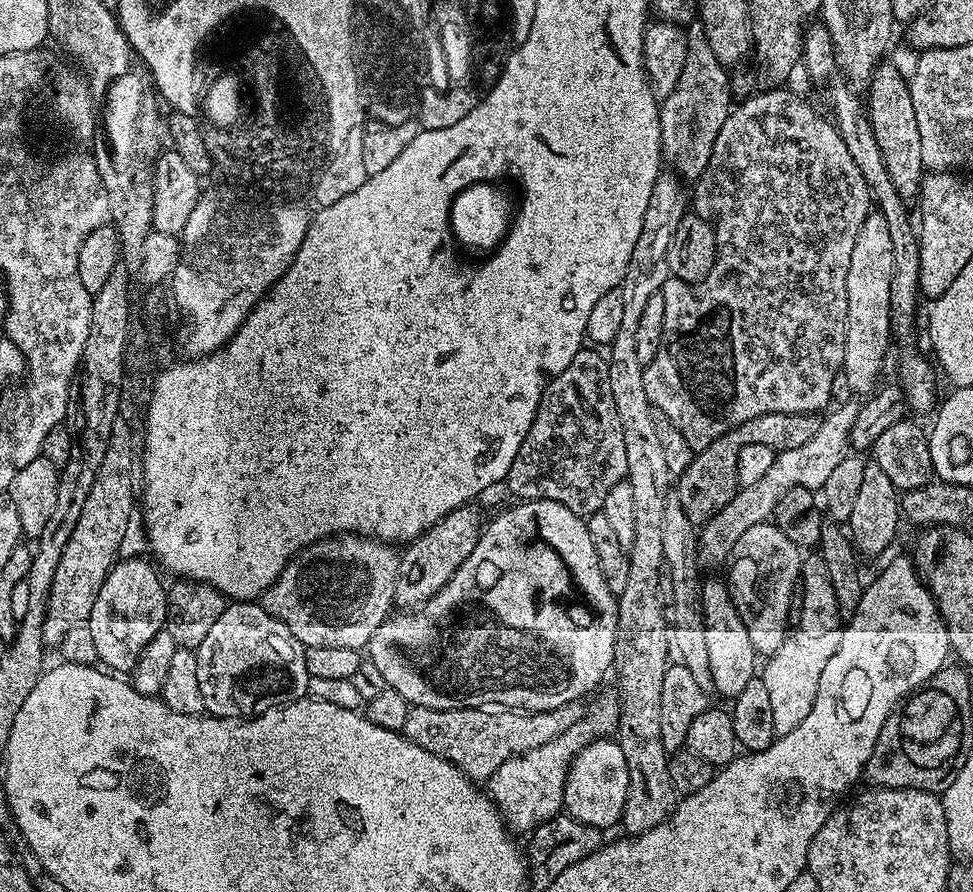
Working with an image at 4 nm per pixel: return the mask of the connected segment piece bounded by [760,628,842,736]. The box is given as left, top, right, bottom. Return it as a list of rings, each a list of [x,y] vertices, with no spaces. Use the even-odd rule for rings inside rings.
[[[835,628],[825,634],[810,635],[794,630],[785,635],[782,646],[765,661],[760,679],[766,684],[769,691],[770,704],[773,707],[774,728],[779,736],[784,736],[810,712],[814,704],[814,697],[818,692],[818,681],[822,676],[822,670],[826,663],[838,648],[838,642],[842,640],[842,630]]]

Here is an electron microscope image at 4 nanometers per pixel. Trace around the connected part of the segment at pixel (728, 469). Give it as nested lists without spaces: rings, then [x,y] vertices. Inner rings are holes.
[[[750,430],[744,432],[728,431],[721,438],[716,438],[710,446],[701,449],[677,479],[678,493],[676,499],[682,506],[683,513],[692,524],[702,526],[706,521],[722,510],[739,488],[737,482],[737,464],[739,451],[743,446],[750,445],[750,440],[756,440]]]

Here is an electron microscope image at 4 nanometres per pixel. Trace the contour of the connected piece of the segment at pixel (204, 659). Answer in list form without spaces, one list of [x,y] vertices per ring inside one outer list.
[[[232,602],[222,610],[222,615],[218,617],[218,622],[214,622],[214,627],[206,633],[206,638],[200,645],[194,649],[198,658],[198,686],[202,689],[202,700],[204,702],[204,712],[209,716],[225,716],[228,720],[237,718],[251,718],[254,716],[262,716],[266,710],[271,708],[281,708],[284,704],[292,704],[296,700],[305,699],[308,696],[308,671],[306,670],[306,654],[305,646],[302,642],[298,642],[298,638],[294,638],[294,634],[290,634],[290,630],[286,630],[286,626],[282,622],[278,622],[278,618],[274,618],[267,610],[260,607],[256,602]]]

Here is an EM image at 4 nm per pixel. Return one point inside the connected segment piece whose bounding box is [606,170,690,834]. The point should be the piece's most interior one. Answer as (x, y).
(643, 633)

